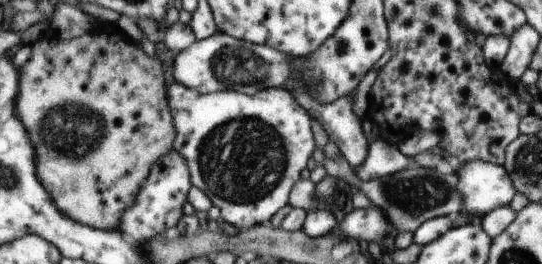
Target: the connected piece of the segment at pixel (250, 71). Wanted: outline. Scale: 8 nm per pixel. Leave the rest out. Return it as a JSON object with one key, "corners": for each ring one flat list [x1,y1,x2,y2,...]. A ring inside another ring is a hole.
{"corners":[[217,31,213,36,196,41,178,54,174,62,174,77,183,86,195,89,201,94,224,90,241,91,247,95,261,93,267,88,284,88,287,80,303,82,307,93,311,92,313,80,305,78,305,72,299,72,291,66,291,55,273,50,267,45,253,44,237,40,233,35]]}

